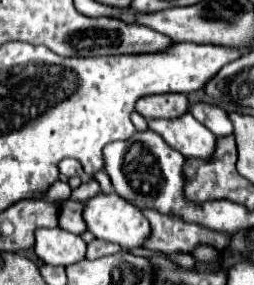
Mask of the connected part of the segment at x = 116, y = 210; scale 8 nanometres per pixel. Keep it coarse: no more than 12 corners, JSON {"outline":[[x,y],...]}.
{"outline":[[116,193],[92,197],[82,217],[122,251],[150,237],[140,209]]}

